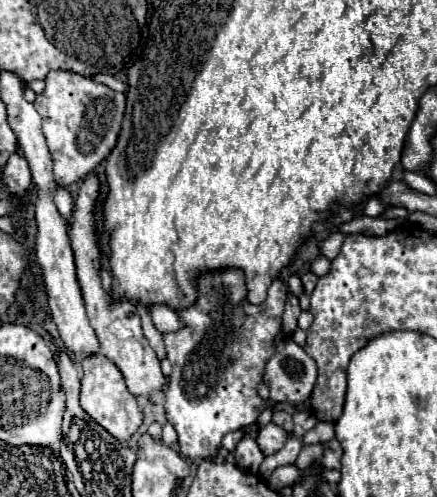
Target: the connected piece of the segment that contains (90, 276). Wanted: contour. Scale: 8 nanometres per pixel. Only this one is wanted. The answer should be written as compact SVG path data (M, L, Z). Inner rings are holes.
M92 173L84 179L80 185L76 205L72 209L70 217L70 241L72 241L72 251L74 251L74 261L76 261L76 277L78 285L82 291L84 307L90 319L90 325L96 331L96 337L100 341L100 353L106 355L110 361L116 363L116 367L122 371L126 377L128 391L134 393L136 397L150 397L152 391L160 391L166 383L166 377L160 371L160 361L154 353L154 349L148 345L142 327L140 327L140 315L136 311L136 305L132 301L116 301L102 289L102 277L100 277L100 245L98 245L98 233L96 233L96 223L94 223L94 205L100 193L100 179Z

